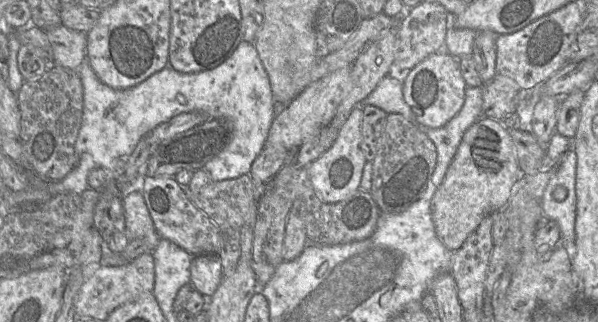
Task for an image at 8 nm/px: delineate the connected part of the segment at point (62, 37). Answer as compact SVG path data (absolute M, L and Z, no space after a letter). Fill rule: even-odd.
M62 25L44 31L51 44L53 65L77 70L87 57L87 33Z

